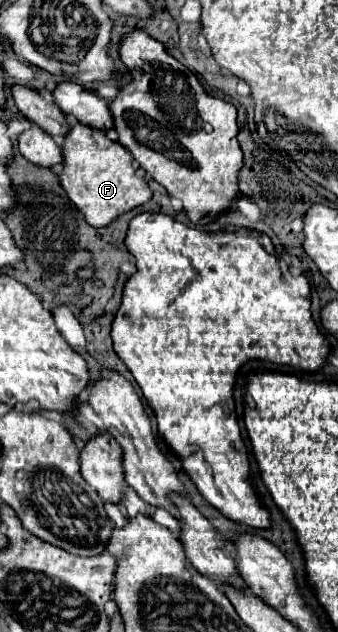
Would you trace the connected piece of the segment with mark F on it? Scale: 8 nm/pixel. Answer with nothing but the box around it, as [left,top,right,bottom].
[58,123,152,227]

